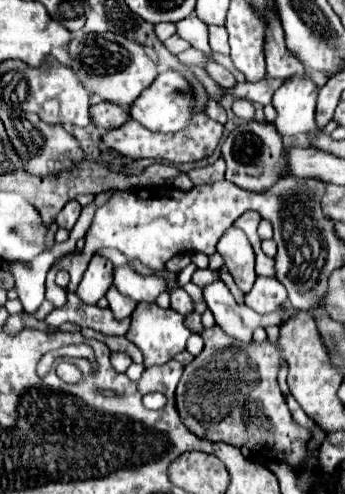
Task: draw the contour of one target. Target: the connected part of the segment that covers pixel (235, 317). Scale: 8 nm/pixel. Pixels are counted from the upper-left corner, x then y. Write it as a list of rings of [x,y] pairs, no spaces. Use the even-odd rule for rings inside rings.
[[[215,282],[215,284],[209,284],[207,288],[203,288],[203,296],[205,296],[209,310],[215,316],[217,326],[227,336],[237,338],[247,344],[253,340],[255,328],[267,328],[267,326],[279,324],[281,320],[287,320],[297,313],[297,310],[287,301],[284,311],[261,316],[255,310],[251,310],[249,306],[235,302],[233,294],[229,292],[229,288],[223,282]]]

